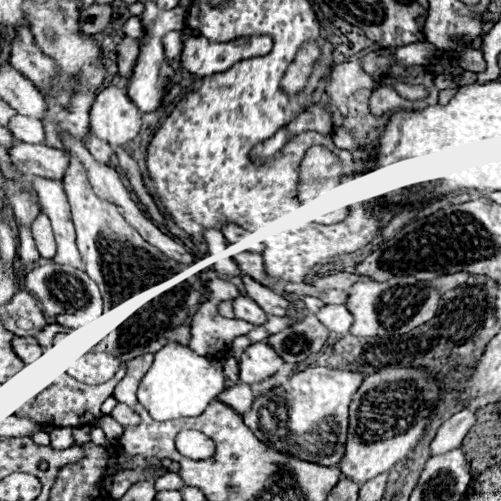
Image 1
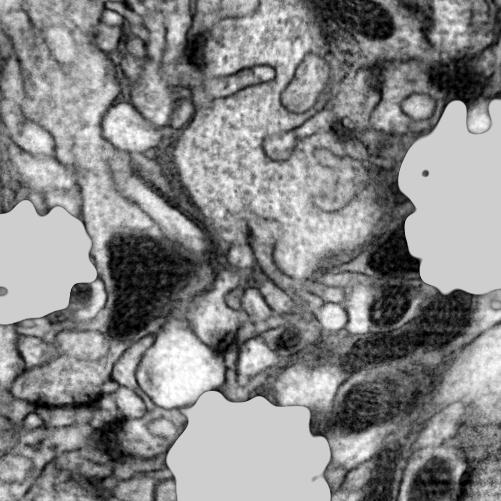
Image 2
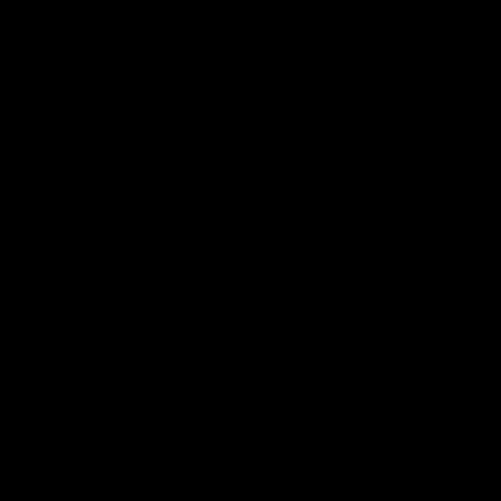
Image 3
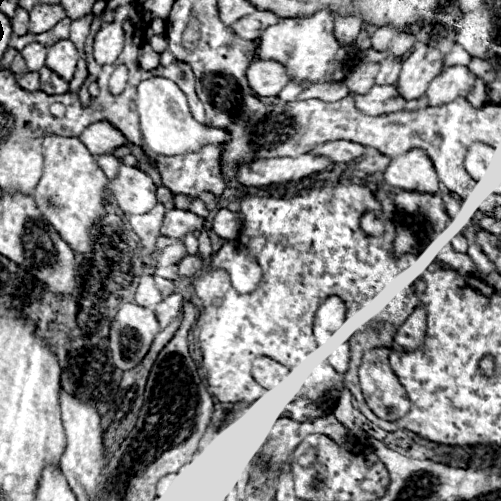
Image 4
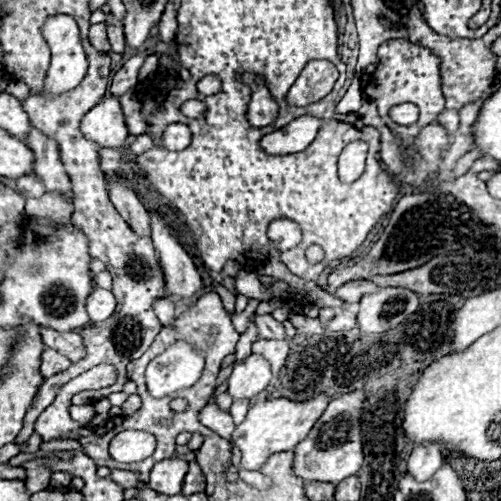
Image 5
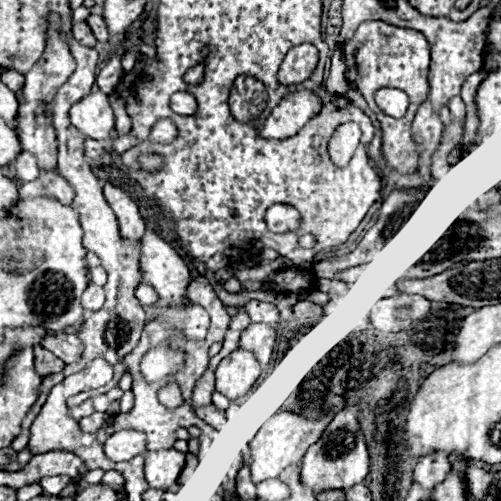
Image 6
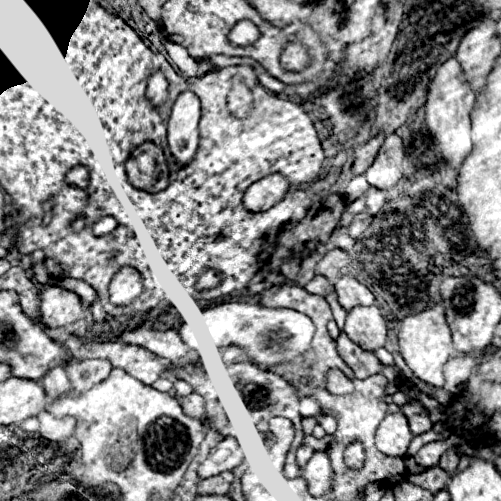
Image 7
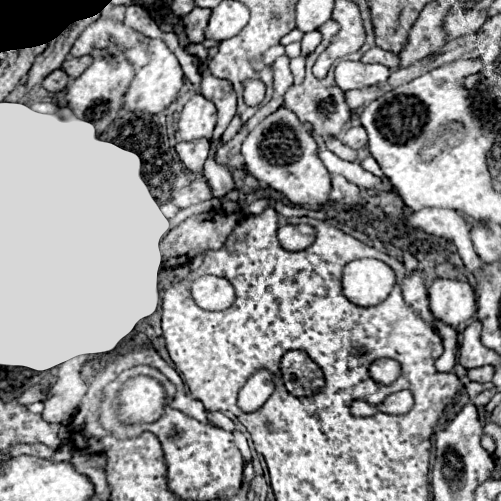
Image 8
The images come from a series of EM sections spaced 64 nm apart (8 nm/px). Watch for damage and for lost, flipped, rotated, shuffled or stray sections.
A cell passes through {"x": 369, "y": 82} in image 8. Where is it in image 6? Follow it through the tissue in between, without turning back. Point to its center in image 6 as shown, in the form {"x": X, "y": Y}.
{"x": 69, "y": 347}

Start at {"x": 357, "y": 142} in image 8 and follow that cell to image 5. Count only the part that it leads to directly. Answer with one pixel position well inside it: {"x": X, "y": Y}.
{"x": 101, "y": 304}

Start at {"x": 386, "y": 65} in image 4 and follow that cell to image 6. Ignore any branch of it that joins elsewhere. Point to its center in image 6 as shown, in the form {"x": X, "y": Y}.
{"x": 26, "y": 170}

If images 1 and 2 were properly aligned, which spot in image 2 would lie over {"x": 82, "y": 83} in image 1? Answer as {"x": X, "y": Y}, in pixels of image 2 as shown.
{"x": 93, "y": 97}

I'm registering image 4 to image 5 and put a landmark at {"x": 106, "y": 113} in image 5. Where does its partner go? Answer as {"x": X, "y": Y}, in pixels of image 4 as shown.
{"x": 425, "y": 177}

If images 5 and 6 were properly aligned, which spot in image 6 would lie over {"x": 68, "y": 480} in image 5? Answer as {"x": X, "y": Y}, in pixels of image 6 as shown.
{"x": 64, "y": 483}

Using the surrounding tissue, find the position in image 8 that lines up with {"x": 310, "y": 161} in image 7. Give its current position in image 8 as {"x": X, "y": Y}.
{"x": 174, "y": 300}

